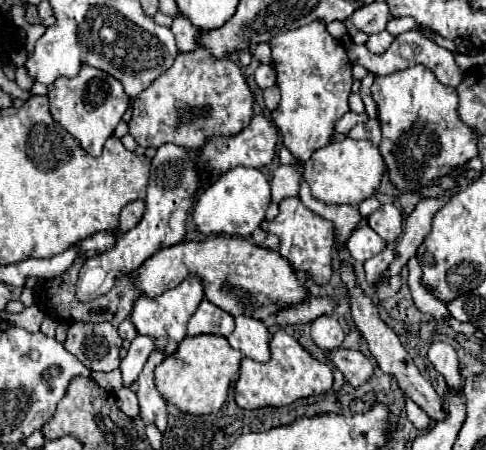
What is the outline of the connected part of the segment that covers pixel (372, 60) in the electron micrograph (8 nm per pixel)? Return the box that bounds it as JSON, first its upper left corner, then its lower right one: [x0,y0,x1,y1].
[345,31,465,87]

